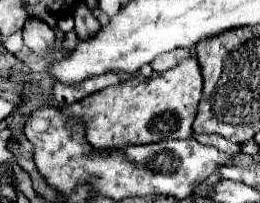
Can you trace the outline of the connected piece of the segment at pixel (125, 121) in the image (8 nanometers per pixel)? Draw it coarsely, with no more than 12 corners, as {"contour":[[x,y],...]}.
{"contour":[[202,74],[134,76],[66,106],[96,152],[190,138]]}

